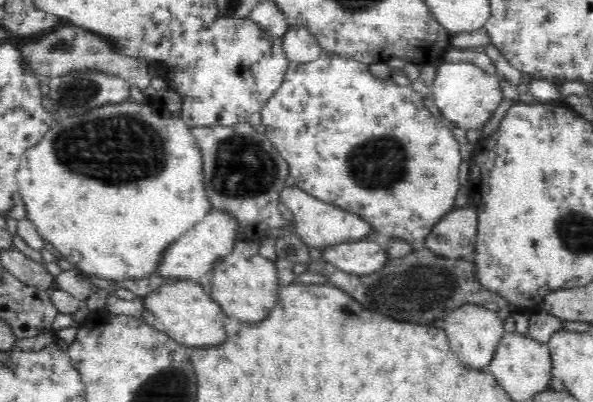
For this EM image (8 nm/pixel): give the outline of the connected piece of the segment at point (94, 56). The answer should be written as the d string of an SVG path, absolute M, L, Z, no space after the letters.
M58 27L58 31L43 35L44 39L24 45L19 49L22 69L26 74L38 76L40 79L60 77L60 75L77 72L76 69L98 69L101 73L122 79L130 85L146 89L151 85L152 77L146 62L138 62L133 57L116 55L107 41L78 27Z

